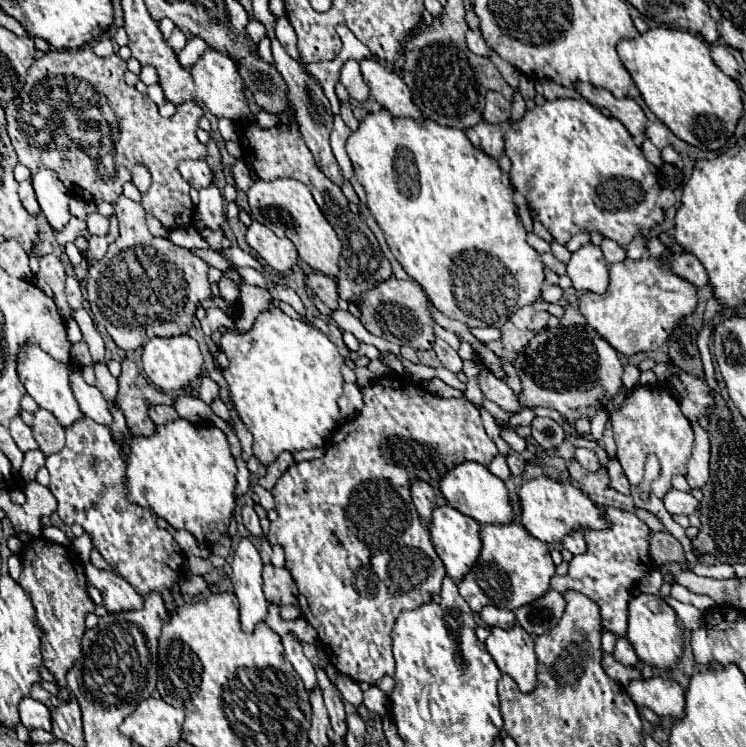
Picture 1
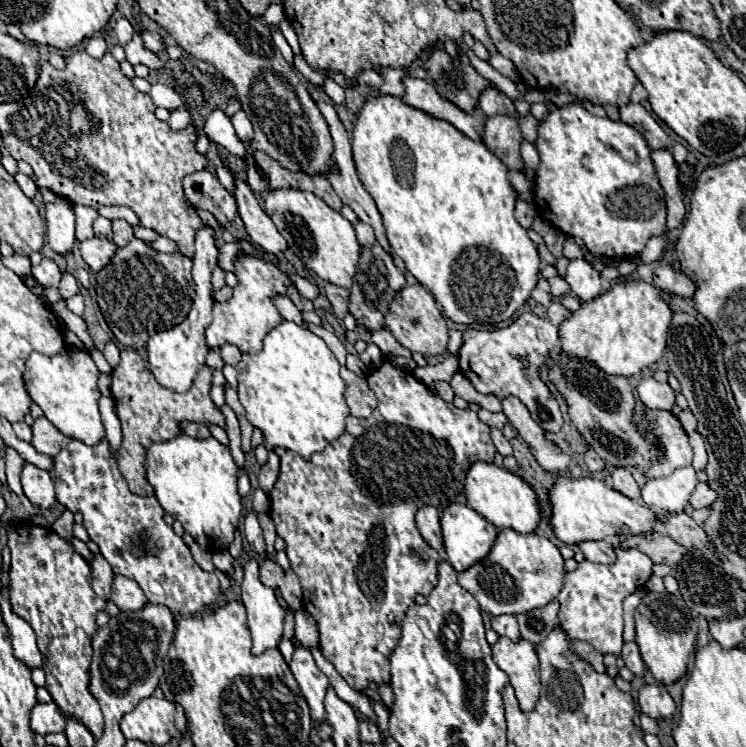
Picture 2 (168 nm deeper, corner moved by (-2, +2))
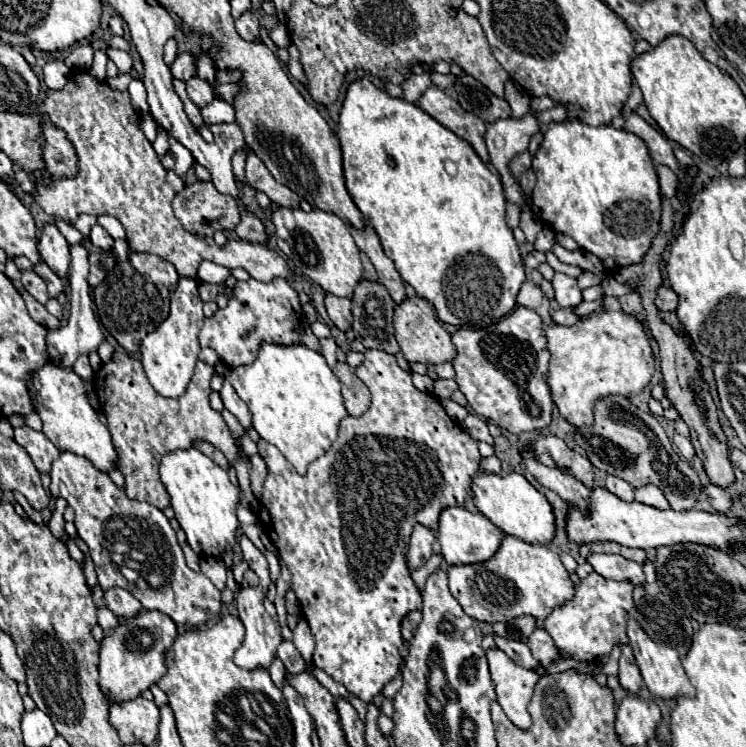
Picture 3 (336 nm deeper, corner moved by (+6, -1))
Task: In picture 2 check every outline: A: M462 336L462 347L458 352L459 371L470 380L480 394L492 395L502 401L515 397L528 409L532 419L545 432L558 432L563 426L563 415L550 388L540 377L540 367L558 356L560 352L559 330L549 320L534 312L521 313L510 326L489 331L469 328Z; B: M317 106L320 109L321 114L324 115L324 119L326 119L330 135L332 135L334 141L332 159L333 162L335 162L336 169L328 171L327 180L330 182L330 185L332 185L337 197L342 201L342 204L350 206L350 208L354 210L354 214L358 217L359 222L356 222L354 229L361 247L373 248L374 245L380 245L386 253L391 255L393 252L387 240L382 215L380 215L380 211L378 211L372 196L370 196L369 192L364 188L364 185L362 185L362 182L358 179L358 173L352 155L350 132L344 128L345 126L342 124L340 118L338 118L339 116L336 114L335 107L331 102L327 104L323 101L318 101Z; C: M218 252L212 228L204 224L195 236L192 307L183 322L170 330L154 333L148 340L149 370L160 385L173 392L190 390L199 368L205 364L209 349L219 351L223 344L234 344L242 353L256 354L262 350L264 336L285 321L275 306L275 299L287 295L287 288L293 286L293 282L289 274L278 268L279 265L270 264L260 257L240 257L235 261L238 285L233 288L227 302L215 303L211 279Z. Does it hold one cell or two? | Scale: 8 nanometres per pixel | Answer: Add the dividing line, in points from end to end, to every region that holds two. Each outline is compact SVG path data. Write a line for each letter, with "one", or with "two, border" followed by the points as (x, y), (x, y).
A: one
B: two, border (359, 222), (363, 221), (372, 230), (377, 244)
C: two, border (215, 303), (211, 310), (211, 322), (204, 330), (204, 339), (209, 348)

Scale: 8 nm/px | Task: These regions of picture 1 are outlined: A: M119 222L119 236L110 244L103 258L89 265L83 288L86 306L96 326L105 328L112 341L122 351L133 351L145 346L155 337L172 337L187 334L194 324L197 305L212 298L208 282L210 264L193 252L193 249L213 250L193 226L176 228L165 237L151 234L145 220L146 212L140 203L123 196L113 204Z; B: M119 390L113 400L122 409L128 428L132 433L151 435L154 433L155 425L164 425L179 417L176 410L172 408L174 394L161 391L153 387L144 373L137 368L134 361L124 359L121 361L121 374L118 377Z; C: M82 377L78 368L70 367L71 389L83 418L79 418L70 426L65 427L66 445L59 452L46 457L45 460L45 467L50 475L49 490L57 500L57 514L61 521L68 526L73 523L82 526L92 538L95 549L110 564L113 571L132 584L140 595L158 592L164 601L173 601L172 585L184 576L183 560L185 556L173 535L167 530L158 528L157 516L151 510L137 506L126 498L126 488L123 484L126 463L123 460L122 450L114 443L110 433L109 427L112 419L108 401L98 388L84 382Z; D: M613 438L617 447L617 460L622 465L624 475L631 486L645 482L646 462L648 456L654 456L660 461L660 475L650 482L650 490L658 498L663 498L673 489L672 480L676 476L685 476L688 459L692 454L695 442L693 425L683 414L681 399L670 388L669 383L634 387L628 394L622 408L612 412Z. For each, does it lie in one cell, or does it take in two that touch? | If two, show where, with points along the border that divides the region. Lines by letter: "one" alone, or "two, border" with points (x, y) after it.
A: two, border (165, 237), (177, 245), (192, 249)
B: two, border (171, 405), (152, 403), (147, 408), (147, 416), (155, 424)
C: two, border (83, 417), (87, 416), (98, 423), (109, 426)
D: one

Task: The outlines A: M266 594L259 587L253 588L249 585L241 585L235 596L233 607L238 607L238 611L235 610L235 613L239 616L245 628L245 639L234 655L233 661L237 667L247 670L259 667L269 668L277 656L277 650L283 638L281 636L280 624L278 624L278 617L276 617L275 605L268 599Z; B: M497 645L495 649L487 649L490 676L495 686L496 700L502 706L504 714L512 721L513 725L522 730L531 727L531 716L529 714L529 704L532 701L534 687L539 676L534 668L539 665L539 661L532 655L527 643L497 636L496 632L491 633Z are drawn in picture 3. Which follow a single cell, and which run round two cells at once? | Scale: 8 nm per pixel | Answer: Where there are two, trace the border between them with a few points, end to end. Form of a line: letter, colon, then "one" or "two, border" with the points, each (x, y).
A: one
B: two, border (496, 648), (503, 650), (518, 664), (532, 670)

